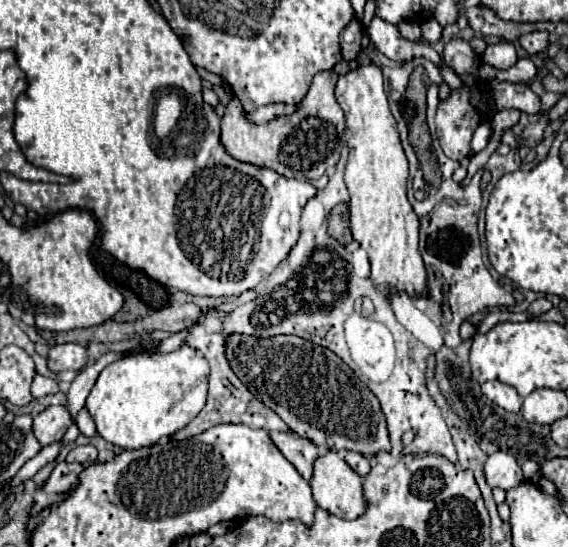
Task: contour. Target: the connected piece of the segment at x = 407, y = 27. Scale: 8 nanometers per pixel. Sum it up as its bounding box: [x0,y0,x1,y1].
[397,22,421,42]

